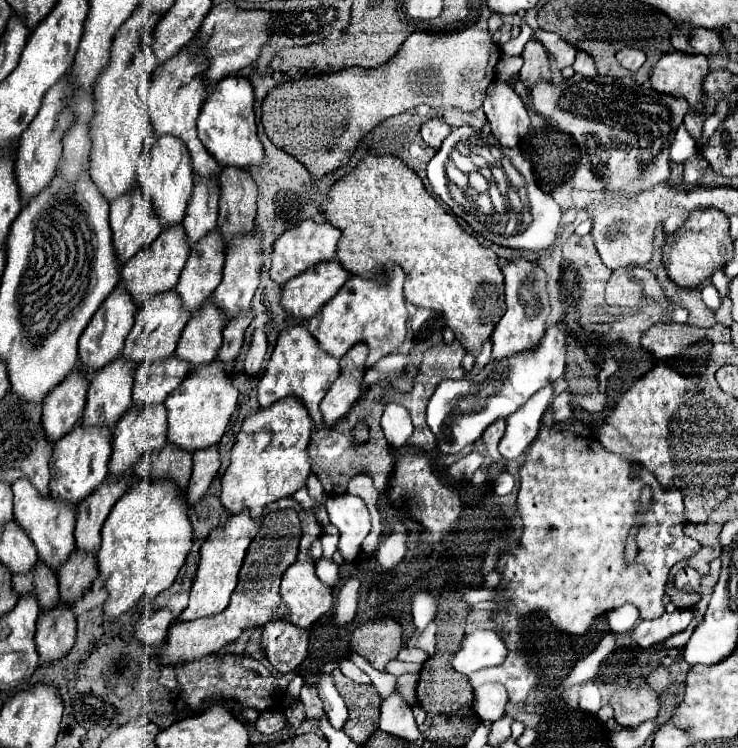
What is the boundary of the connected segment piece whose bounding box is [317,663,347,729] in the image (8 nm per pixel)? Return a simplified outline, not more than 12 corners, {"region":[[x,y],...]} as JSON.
{"region":[[335,663],[321,665],[317,691],[333,727],[343,727],[347,707],[333,685]]}

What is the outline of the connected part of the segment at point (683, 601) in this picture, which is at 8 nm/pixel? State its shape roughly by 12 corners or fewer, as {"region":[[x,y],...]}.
{"region":[[673,579],[667,583],[667,595],[679,609],[695,605],[699,593],[679,591]]}

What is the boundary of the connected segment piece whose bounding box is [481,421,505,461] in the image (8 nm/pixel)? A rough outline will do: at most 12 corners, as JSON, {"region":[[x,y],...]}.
{"region":[[505,421],[491,423],[481,441],[491,459],[501,459],[497,443],[505,433]]}

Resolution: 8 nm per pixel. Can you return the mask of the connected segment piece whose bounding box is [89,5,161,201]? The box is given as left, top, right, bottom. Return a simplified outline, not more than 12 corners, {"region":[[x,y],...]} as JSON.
{"region":[[147,5],[115,33],[93,85],[91,179],[109,201],[133,189],[153,137],[139,49],[161,17]]}

